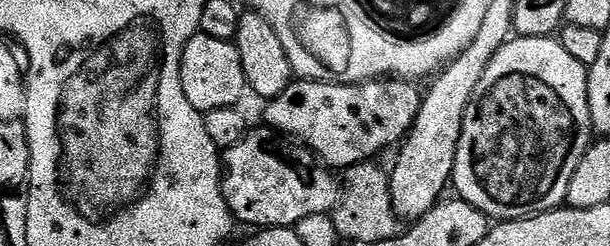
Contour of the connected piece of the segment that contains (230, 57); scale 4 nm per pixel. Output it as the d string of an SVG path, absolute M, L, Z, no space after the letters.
M201 32L193 34L182 53L182 67L180 68L180 80L184 84L184 96L192 103L203 116L216 108L228 108L238 106L241 98L248 94L246 77L244 76L244 64L240 64L240 52L233 41L225 42L216 40L212 36Z

